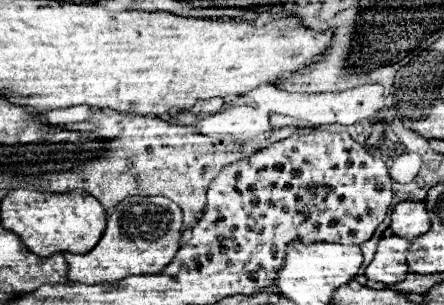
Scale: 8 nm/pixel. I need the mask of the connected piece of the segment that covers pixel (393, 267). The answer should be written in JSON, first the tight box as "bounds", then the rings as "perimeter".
{"bounds":[366,236,410,286],"perimeter":[[[384,236],[378,242],[378,250],[372,264],[366,268],[366,278],[382,282],[386,286],[402,282],[408,274],[408,264],[404,254],[408,248],[410,248],[408,240],[398,236]]]}

